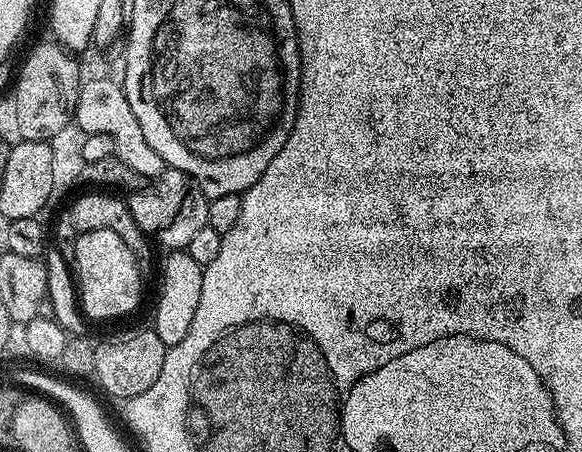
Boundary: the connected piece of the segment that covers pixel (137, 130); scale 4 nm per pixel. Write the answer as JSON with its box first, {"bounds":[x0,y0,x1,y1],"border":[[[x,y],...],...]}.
{"bounds":[73,78,165,179],"border":[[[94,78],[85,79],[81,83],[78,99],[73,110],[75,125],[78,124],[81,133],[110,134],[114,138],[115,157],[127,164],[131,170],[142,174],[148,179],[156,179],[165,170],[164,159],[145,138],[142,126],[130,107],[129,99],[126,98],[123,85],[116,79]]]}

